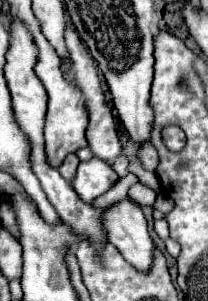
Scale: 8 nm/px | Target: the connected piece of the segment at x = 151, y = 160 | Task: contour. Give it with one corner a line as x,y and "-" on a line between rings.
139,143
137,147
135,147
135,153
137,153
137,157
139,157
139,161
143,163
143,167
147,169
147,171
153,171
155,173
155,167
157,167
157,163
159,163
159,157
157,157
157,151
155,151
155,147
153,147
153,143

